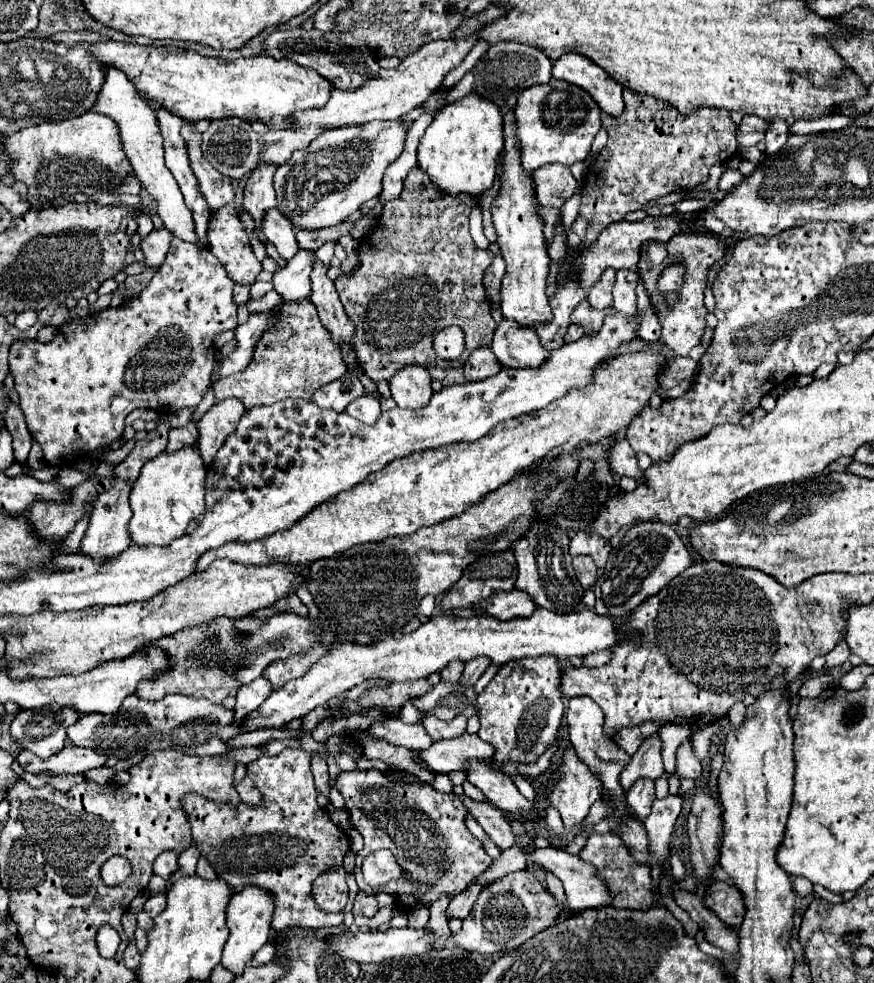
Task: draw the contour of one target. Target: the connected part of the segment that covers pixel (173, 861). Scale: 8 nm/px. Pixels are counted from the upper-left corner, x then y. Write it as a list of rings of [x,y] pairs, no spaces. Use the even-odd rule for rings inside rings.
[[[163,852],[161,856],[157,856],[155,864],[153,864],[153,872],[157,876],[161,876],[163,880],[169,880],[173,876],[173,872],[177,872],[177,852]]]

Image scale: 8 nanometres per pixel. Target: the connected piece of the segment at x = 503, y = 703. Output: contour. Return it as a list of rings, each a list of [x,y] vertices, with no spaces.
[[[553,654],[529,660],[513,660],[499,668],[493,680],[477,696],[481,708],[479,738],[495,748],[495,758],[507,762],[535,762],[557,738],[563,718],[561,664]]]

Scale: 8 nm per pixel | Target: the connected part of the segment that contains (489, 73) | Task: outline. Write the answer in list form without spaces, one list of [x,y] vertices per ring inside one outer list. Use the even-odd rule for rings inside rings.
[[[515,42],[493,44],[487,50],[487,54],[475,64],[475,68],[471,72],[467,72],[463,76],[463,80],[459,80],[453,86],[447,102],[459,100],[461,96],[465,96],[469,92],[479,92],[481,96],[493,100],[507,112],[509,108],[515,106],[515,102],[523,90],[527,90],[533,84],[547,84],[551,80],[551,66],[553,66],[553,62],[539,48],[533,48],[527,44],[515,44]]]

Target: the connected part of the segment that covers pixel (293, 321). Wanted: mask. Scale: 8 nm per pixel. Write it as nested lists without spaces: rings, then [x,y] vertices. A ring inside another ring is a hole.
[[[311,300],[283,302],[277,310],[281,312],[281,320],[277,320],[277,328],[269,330],[257,342],[251,366],[237,376],[219,378],[217,384],[213,384],[217,402],[237,396],[239,400],[245,400],[245,408],[249,410],[253,406],[267,406],[283,398],[310,400],[317,388],[347,374],[347,364],[343,362],[339,348],[333,340],[329,340],[329,332],[321,328]]]

